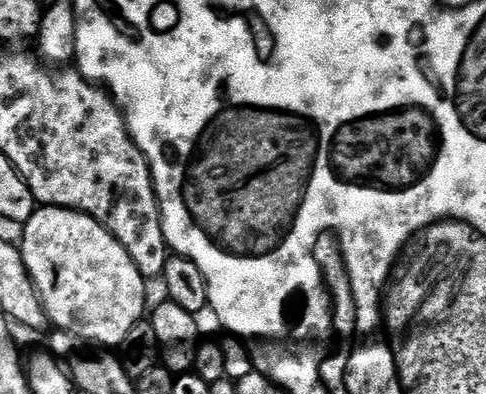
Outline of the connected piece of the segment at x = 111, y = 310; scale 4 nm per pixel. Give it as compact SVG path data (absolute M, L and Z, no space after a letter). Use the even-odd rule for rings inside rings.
M39 206L26 224L22 225L21 232L21 251L25 266L33 278L35 289L39 291L47 319L56 329L71 331L84 342L95 346L118 346L129 330L144 319L149 308L148 281L137 270L133 258L129 258L125 246L121 246L121 242L117 242L117 238L113 238L113 234L94 218L74 208Z

